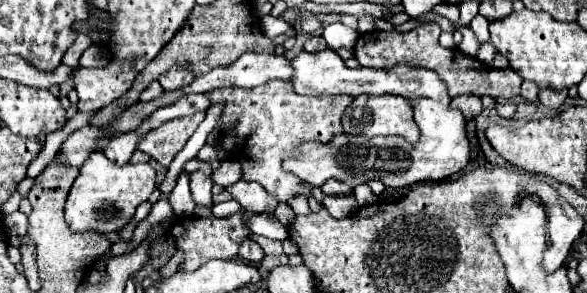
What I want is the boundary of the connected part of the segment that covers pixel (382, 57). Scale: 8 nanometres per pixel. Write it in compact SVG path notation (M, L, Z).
M426 22L416 26L410 32L378 32L378 34L362 34L354 46L354 56L362 66L368 68L392 68L396 64L412 64L414 68L428 68L434 70L440 80L446 84L450 98L460 94L474 94L474 96L494 96L494 98L514 98L520 94L522 78L512 70L496 70L488 68L486 64L478 62L476 58L464 56L458 50L446 50L438 44L440 26L434 22Z

